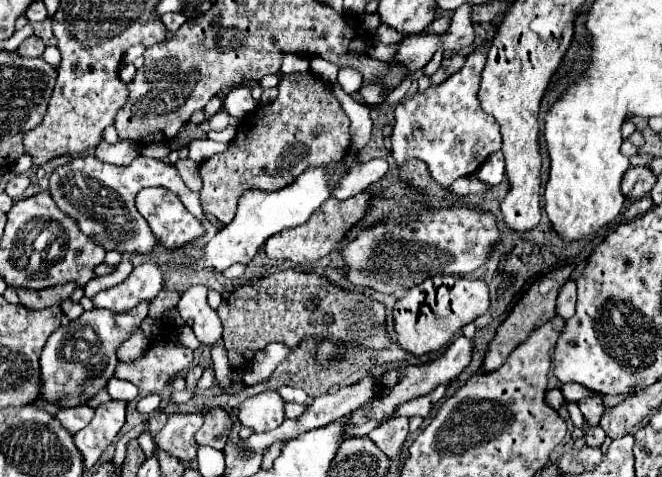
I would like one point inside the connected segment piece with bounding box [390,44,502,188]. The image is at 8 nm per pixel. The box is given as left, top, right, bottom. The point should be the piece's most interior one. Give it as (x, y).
(445, 127)

